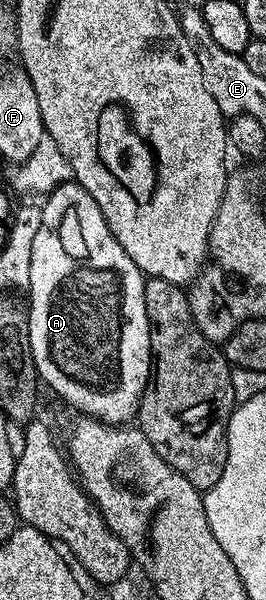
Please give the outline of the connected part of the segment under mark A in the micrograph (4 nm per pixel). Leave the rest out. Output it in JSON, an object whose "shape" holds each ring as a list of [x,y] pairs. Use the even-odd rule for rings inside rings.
{"shape":[[[75,181],[63,182],[43,199],[42,202],[42,224],[34,239],[33,259],[30,260],[29,282],[27,289],[32,290],[30,297],[29,312],[29,336],[30,348],[33,352],[33,363],[39,374],[39,381],[49,386],[60,398],[65,398],[76,410],[81,410],[81,415],[94,418],[98,422],[105,424],[128,424],[137,417],[140,408],[140,398],[144,394],[144,389],[148,387],[150,375],[152,373],[152,345],[150,344],[150,328],[146,320],[146,300],[144,299],[144,283],[146,276],[126,256],[122,244],[110,232],[106,220],[102,216],[102,208]]]}

